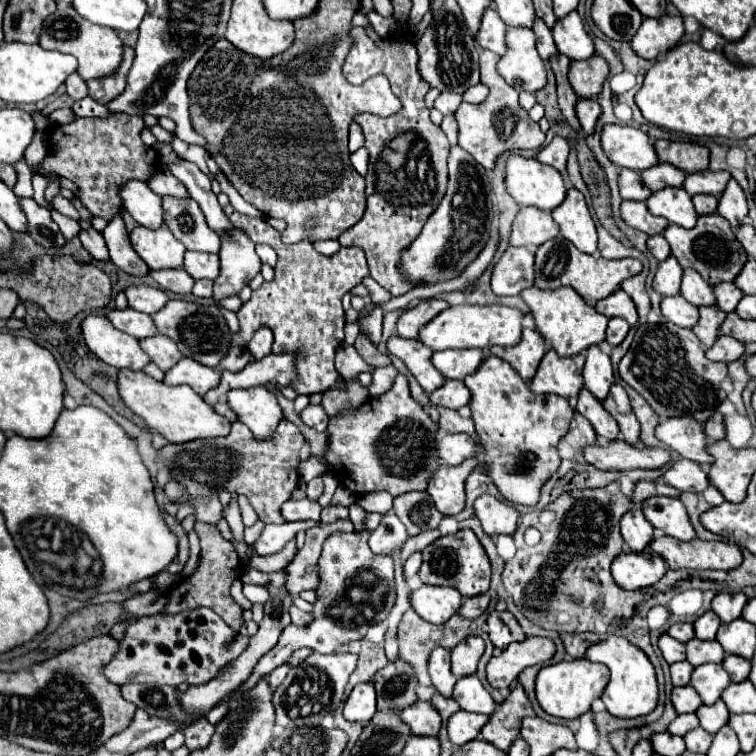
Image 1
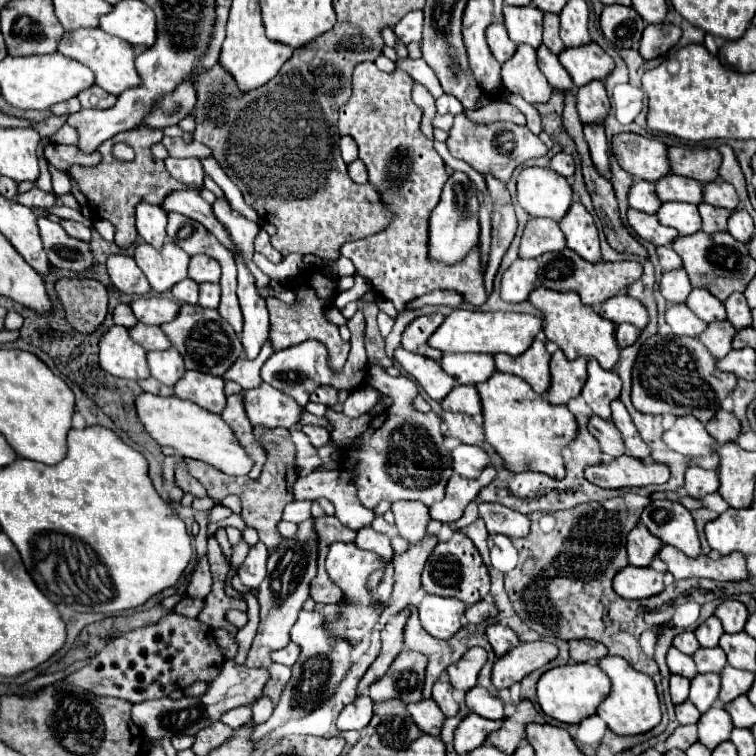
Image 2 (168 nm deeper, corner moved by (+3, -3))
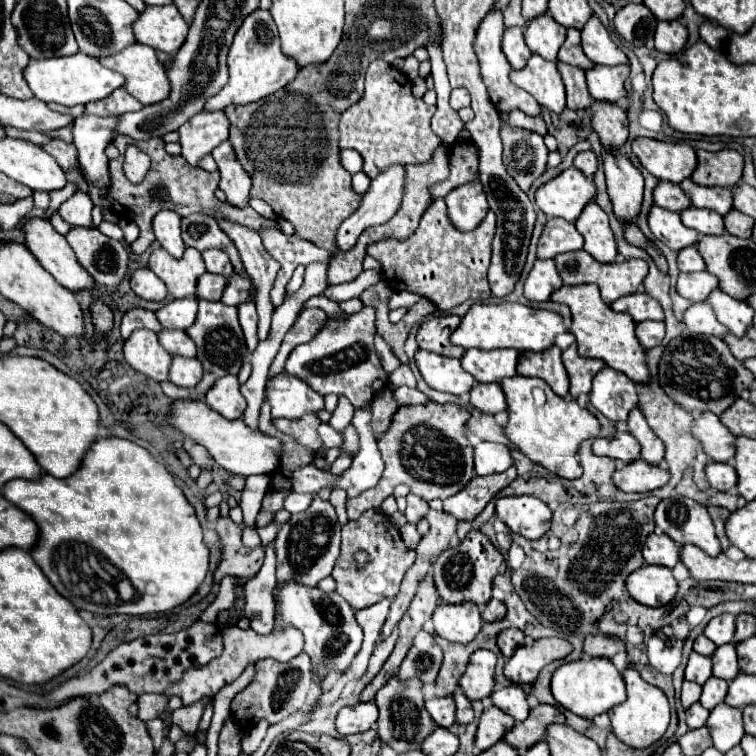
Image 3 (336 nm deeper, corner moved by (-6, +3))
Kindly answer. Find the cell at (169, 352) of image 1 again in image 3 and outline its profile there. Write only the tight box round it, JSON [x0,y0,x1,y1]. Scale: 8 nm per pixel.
[169,356,203,388]

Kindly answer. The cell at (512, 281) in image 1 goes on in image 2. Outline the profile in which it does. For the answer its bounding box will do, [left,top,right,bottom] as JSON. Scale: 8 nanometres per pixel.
[500,258,538,302]

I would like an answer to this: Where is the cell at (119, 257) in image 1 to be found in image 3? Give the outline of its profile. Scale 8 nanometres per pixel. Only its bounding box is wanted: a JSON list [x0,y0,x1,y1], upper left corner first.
[131,268,167,302]

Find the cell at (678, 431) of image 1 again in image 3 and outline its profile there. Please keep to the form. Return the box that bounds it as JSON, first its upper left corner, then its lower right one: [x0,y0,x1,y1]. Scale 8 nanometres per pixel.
[691,412,735,462]

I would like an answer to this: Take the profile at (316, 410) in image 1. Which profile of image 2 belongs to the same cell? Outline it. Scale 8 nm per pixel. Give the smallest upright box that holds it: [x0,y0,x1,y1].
[302,426,330,448]

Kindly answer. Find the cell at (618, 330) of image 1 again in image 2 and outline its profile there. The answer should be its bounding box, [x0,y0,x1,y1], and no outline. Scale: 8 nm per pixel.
[616,324,642,348]

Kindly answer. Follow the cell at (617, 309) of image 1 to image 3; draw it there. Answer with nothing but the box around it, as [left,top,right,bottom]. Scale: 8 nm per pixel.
[611,292,663,322]

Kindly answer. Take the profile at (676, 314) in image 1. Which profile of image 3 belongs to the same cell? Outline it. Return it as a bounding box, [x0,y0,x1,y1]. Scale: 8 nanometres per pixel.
[683,302,729,336]

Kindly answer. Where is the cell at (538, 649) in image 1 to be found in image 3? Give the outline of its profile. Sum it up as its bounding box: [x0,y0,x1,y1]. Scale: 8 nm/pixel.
[505,638,573,684]

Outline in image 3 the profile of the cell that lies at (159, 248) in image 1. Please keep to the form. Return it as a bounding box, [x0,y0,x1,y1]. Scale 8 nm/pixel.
[149,248,205,298]

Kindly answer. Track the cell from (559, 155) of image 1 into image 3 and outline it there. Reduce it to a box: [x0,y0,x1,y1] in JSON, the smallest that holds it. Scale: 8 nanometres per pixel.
[573,152,597,178]

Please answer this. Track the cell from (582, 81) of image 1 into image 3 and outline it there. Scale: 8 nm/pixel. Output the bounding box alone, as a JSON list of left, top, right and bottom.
[591,102,627,148]

